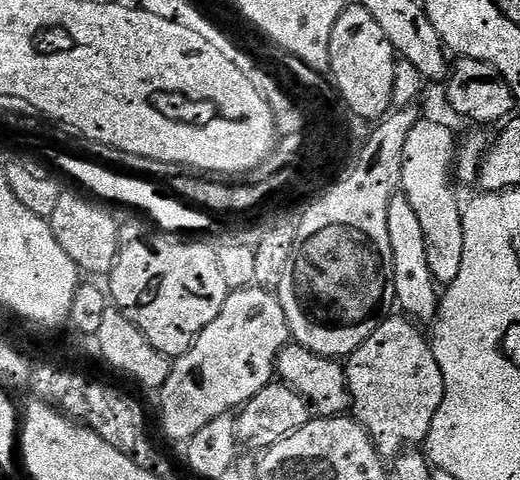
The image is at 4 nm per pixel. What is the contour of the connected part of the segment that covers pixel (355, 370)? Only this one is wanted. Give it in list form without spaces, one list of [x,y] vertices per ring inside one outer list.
[[[407,317],[385,320],[375,332],[346,360],[347,383],[351,386],[351,405],[354,418],[358,419],[375,440],[375,447],[384,457],[398,457],[408,448],[426,444],[437,413],[447,392],[441,365],[435,356],[434,346],[418,331],[416,324]]]

